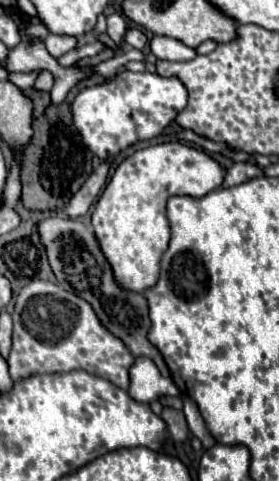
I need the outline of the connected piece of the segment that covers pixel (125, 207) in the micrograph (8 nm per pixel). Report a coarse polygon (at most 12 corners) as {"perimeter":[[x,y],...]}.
{"perimeter":[[185,143],[129,155],[93,209],[115,279],[145,291],[169,243],[167,199],[223,167]]}

